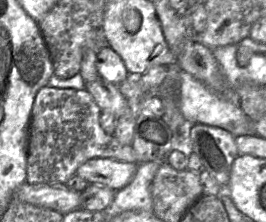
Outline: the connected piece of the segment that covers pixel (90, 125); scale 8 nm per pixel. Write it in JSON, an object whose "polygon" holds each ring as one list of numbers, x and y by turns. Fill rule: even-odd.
{"polygon":[[42,87,33,103,27,150,26,182,29,184,66,183,77,169,94,158,109,158,120,162,139,163,132,145,121,144,114,135,104,131,100,124,101,108,86,90]]}

